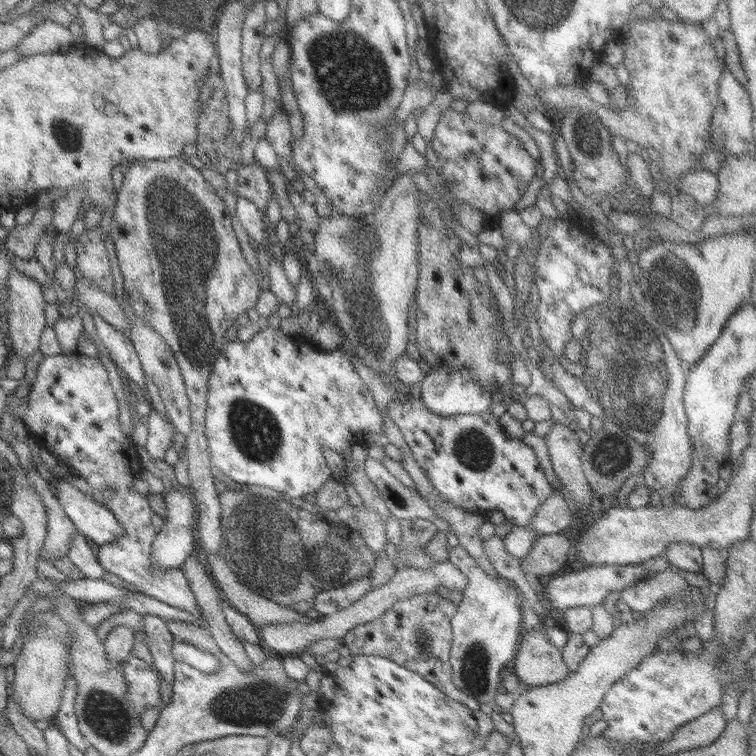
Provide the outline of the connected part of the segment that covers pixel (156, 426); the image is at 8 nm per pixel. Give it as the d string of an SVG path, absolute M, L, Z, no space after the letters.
M152 409L145 416L144 425L147 427L145 450L151 458L163 460L165 450L172 442L171 435L174 433L172 426L163 420L157 411Z

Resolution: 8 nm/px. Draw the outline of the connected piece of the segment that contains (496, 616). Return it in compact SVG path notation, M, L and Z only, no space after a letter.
M461 545L448 549L447 561L467 580L461 592L462 600L450 619L452 640L448 661L451 680L459 690L471 696L477 705L493 705L497 686L501 685L502 680L499 672L514 658L518 648L521 636L521 596L511 582L483 573Z

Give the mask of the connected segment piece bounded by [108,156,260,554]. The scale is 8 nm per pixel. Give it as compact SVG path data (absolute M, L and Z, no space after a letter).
M177 156L166 160L129 162L123 174L119 190L115 192L114 211L109 224L111 237L121 272L122 292L125 304L147 323L167 343L175 357L179 374L188 398L190 410L190 431L184 442L184 461L189 479L190 497L194 505L194 526L196 548L199 553L221 553L223 542L220 527L220 504L218 492L213 486L214 478L209 471L209 451L204 433L204 412L206 409L207 378L211 365L225 345L227 327L234 324L237 316L253 308L259 277L253 274L245 263L243 254L224 202L217 191L202 178L200 170L189 165L187 160Z

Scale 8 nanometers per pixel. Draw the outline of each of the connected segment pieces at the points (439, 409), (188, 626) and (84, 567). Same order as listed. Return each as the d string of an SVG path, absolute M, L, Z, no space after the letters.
M431 369L431 372L423 374L423 381L419 386L420 401L423 406L439 417L449 417L466 414L481 414L489 411L489 407L495 403L491 392L487 392L471 379L471 373L467 369L455 369L447 373L445 369Z
M165 620L165 629L170 633L173 642L179 642L189 644L193 648L201 650L206 654L211 654L215 658L222 660L223 655L221 651L217 649L217 645L209 632L203 627L197 626L197 624L191 624L191 622L179 622L173 620Z
M77 531L71 535L66 557L81 572L81 579L101 580L105 574L97 561L94 546Z

